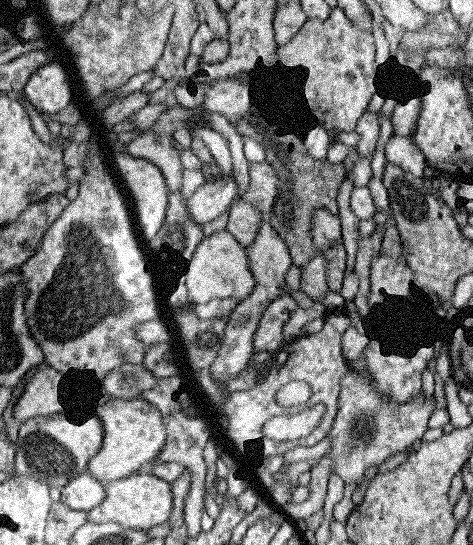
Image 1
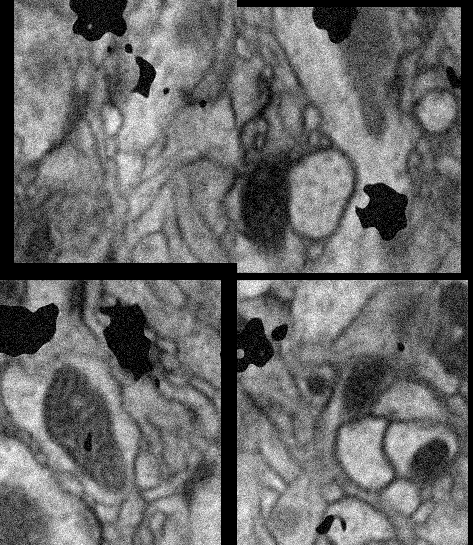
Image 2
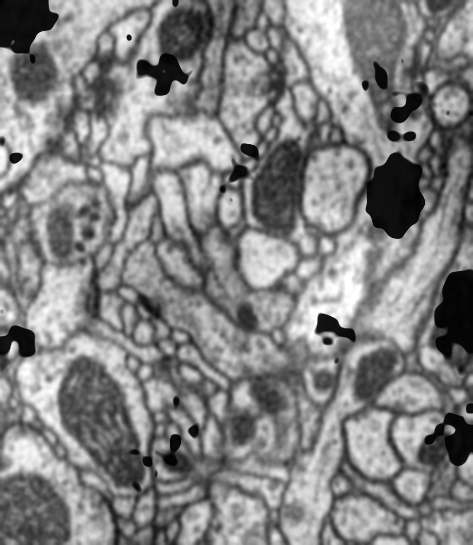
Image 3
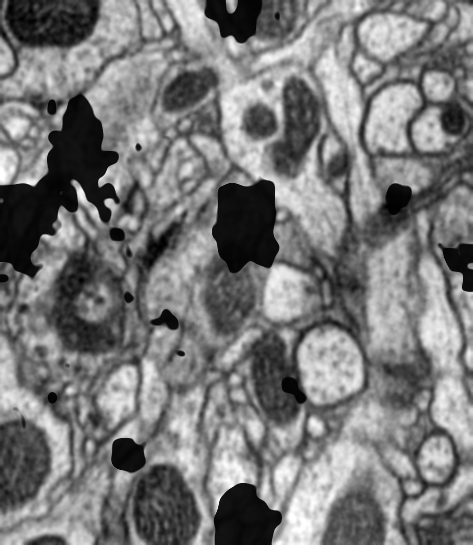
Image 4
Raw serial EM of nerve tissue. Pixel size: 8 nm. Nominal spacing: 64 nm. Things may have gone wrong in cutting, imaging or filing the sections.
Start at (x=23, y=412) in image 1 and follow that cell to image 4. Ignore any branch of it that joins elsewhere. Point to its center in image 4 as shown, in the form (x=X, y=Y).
(x=406, y=176)

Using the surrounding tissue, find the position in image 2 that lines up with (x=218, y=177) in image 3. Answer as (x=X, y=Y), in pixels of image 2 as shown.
(x=231, y=167)

